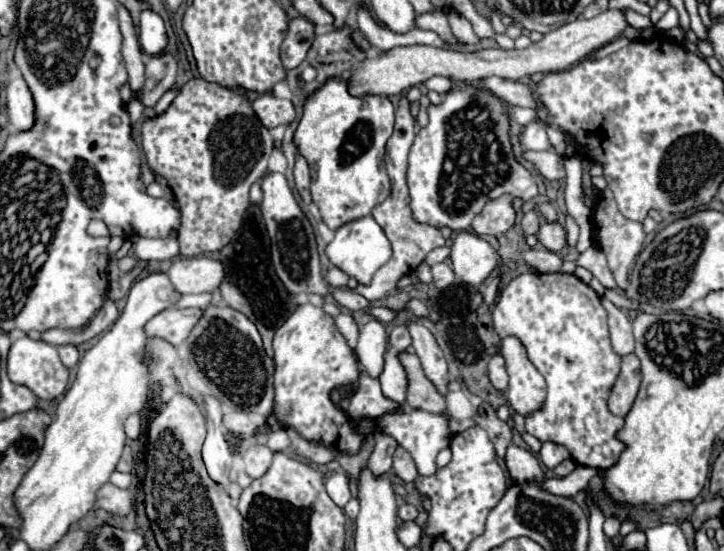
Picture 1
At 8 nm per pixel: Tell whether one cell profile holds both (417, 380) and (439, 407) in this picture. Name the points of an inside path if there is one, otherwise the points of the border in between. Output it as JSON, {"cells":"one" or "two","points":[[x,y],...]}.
{"cells":"one","points":[[431,392]]}

